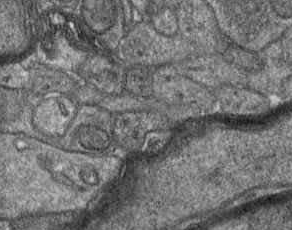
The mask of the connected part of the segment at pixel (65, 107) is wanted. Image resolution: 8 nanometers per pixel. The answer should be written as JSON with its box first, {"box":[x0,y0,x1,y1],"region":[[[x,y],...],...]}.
{"box":[32,95,78,137],"region":[[[50,95],[36,101],[32,122],[41,133],[62,137],[75,117],[78,104],[69,95]]]}

